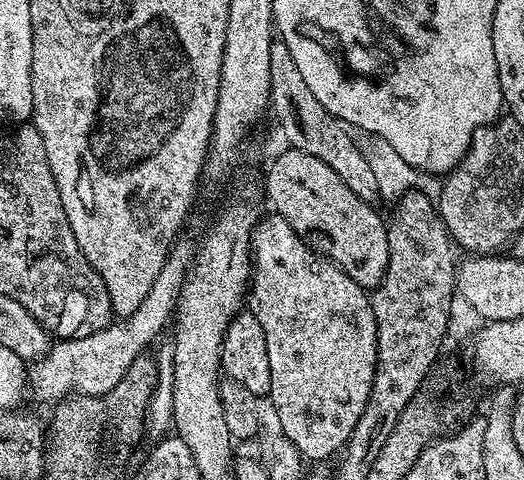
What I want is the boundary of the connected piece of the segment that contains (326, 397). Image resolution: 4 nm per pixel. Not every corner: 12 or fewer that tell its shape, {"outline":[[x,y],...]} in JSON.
{"outline":[[268,213],[249,309],[278,430],[342,452],[377,365],[370,294]]}

